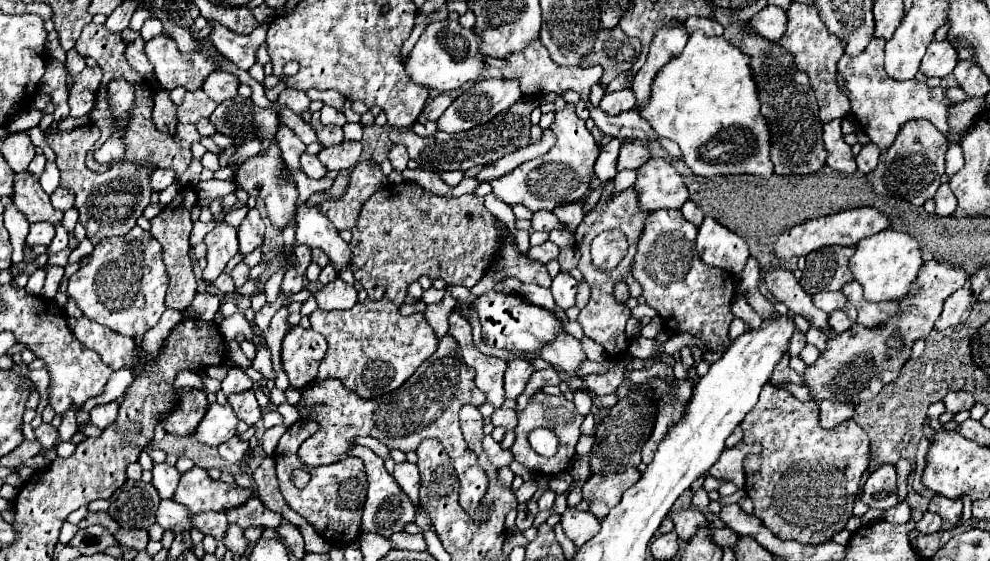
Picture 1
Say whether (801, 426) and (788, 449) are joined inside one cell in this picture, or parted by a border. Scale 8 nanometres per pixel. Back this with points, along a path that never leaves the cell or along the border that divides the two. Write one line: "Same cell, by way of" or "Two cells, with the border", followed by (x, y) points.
Same cell, by way of (790, 441)

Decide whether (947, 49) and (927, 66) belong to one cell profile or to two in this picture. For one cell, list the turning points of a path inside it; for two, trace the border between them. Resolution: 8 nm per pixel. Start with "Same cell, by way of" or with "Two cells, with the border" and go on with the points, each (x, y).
Same cell, by way of (940, 61)

